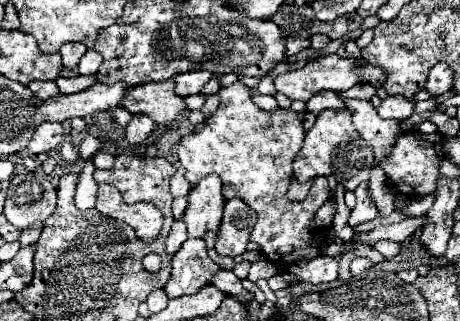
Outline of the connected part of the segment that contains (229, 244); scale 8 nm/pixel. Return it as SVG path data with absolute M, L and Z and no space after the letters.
M238 197L228 199L224 205L224 217L218 229L216 251L220 255L236 257L246 251L248 235L256 225L256 213Z

